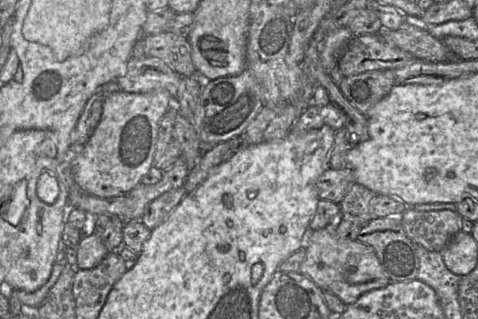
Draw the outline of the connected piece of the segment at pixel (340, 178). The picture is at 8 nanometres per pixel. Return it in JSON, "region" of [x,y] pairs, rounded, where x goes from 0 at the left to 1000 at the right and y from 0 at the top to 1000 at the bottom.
{"region":[[[688,524],[665,558],[661,592],[669,624],[709,639],[738,574],[741,552],[730,524],[709,533]]]}

